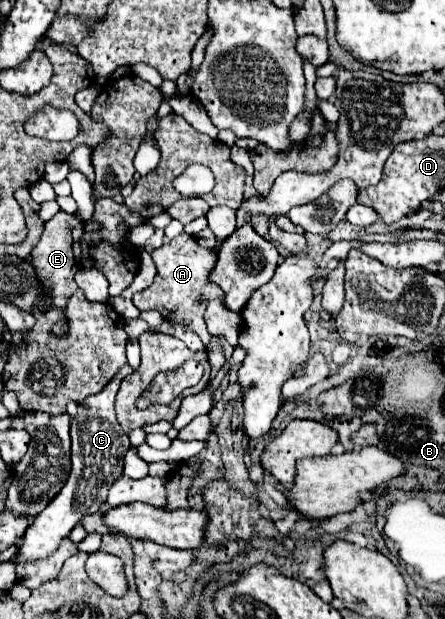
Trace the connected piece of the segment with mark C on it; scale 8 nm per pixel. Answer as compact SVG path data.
M125 363L101 393L89 395L85 397L85 401L79 403L79 413L75 419L71 419L71 441L73 441L71 475L63 485L63 489L51 499L47 509L41 511L35 517L33 525L25 531L23 541L19 545L21 559L39 559L39 557L51 555L53 549L59 547L59 543L71 533L71 529L79 523L83 515L97 513L101 509L101 505L105 503L109 485L113 485L113 481L123 475L123 457L129 451L131 443L115 419L113 403L115 403L115 395L121 379L125 379L131 373L133 373L133 367Z

